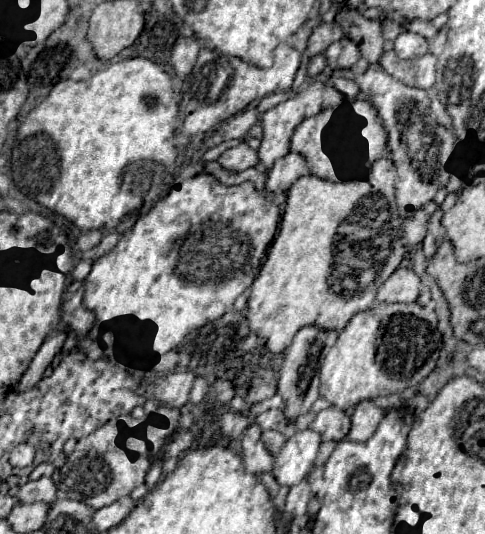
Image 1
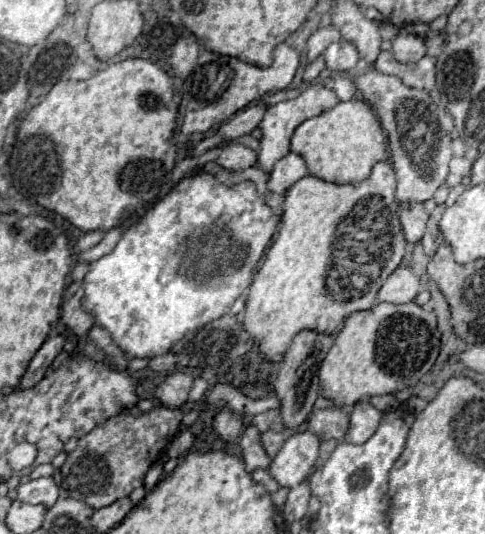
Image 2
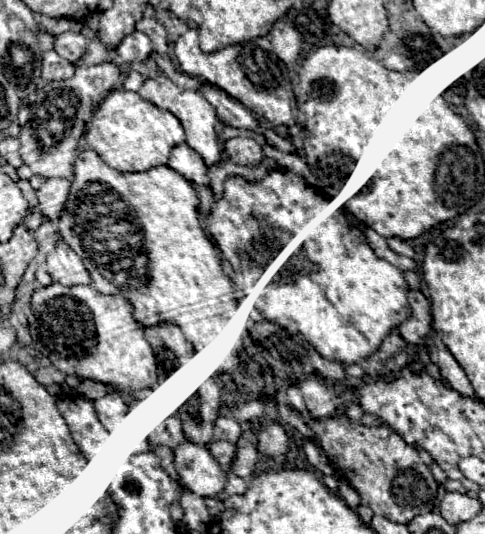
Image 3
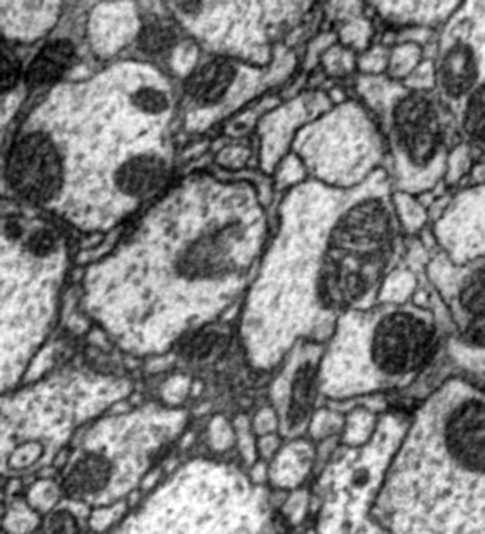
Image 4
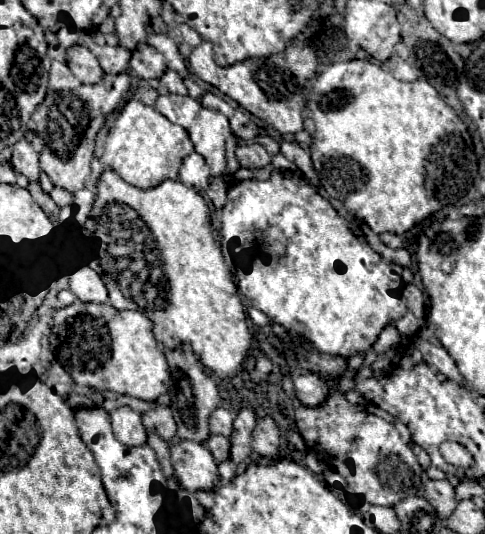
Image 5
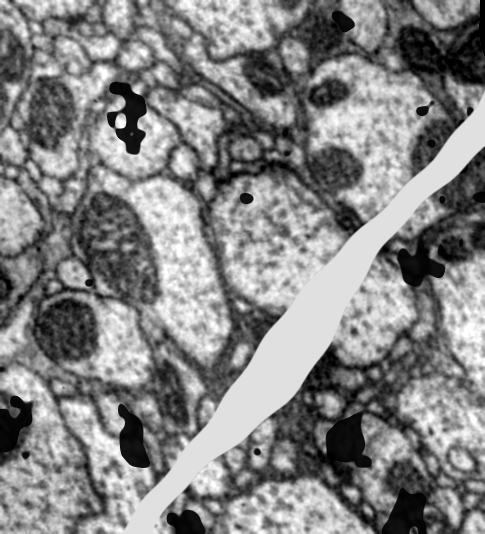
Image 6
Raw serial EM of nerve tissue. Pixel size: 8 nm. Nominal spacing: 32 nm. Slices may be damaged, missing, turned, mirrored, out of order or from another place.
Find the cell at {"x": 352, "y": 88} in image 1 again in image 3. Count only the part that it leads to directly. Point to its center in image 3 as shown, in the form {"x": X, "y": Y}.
{"x": 133, "y": 82}

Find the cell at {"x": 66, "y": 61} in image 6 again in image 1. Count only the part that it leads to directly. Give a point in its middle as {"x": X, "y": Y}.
{"x": 407, "y": 46}

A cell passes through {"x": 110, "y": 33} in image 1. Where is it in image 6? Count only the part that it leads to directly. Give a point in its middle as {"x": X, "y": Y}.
{"x": 365, "y": 19}

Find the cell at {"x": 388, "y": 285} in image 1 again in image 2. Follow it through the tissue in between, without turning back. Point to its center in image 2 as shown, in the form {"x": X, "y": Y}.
{"x": 401, "y": 287}

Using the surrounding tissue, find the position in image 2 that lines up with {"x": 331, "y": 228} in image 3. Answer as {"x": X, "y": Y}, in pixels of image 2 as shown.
{"x": 155, "y": 226}

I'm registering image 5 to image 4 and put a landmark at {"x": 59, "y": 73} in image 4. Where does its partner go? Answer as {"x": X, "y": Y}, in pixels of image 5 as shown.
{"x": 425, "y": 73}

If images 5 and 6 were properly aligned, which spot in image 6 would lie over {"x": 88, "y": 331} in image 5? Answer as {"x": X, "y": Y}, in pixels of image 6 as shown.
{"x": 71, "y": 319}

